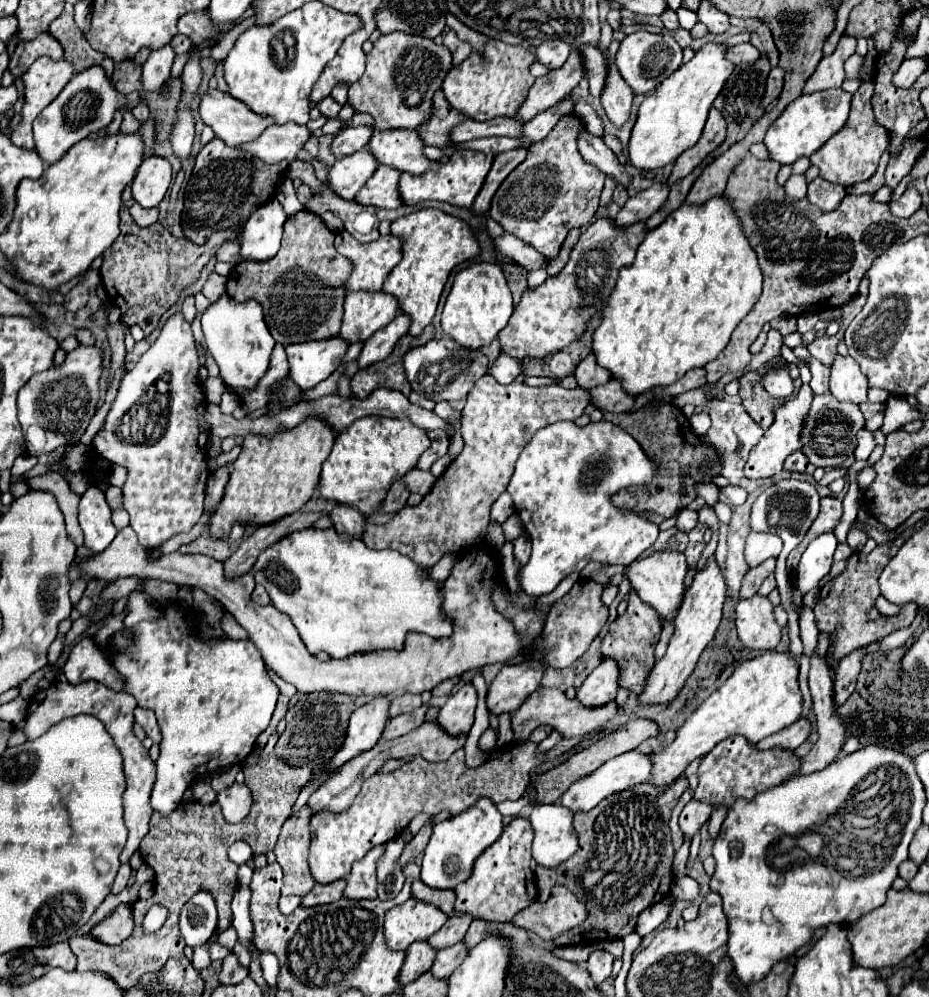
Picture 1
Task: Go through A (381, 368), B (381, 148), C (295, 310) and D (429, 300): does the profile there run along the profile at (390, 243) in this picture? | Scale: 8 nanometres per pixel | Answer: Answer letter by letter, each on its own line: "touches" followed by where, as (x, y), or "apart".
A: apart
B: apart
C: touches (347, 258)
D: touches (400, 258)

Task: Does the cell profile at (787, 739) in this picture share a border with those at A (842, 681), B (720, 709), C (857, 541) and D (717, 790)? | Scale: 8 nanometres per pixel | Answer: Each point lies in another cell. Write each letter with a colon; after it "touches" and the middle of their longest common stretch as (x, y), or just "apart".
A: apart
B: touches (777, 731)
C: apart
D: touches (773, 747)

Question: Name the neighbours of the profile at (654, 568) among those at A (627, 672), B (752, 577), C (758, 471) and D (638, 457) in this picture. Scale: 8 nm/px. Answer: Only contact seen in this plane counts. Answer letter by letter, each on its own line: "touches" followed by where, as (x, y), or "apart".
A: touches (648, 604)
B: apart
C: apart
D: touches (632, 561)

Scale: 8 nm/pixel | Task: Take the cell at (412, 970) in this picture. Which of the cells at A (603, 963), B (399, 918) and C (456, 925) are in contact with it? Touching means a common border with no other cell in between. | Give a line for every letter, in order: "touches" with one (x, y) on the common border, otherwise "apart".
A: apart
B: touches (414, 943)
C: touches (431, 945)

